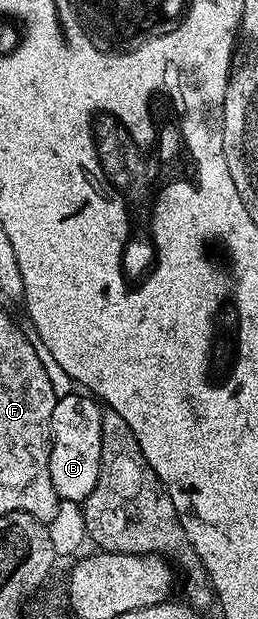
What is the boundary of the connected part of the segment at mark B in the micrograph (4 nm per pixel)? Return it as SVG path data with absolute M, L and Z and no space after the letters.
M88 393L62 394L51 413L51 442L49 445L49 468L51 485L55 485L58 499L84 504L85 498L95 489L101 468L103 425L102 404Z

